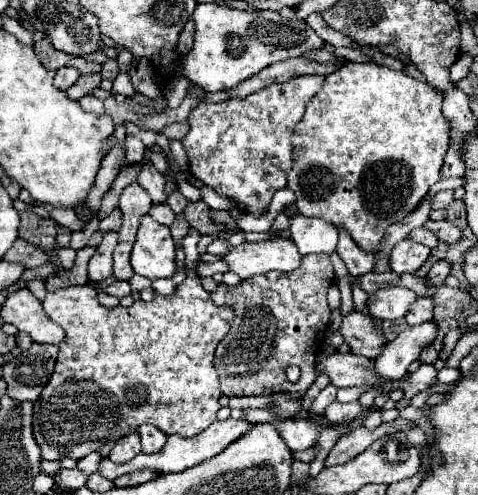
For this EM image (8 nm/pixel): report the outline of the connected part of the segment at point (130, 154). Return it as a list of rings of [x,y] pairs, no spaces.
[[[129,135],[129,139],[127,139],[127,151],[125,151],[127,165],[133,165],[133,163],[141,161],[143,153],[145,153],[145,145],[139,139],[135,139],[135,137]]]

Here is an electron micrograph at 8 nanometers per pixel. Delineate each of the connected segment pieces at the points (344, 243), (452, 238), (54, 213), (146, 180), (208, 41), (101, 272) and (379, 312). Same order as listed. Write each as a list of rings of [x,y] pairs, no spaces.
[[[339,229],[339,255],[343,259],[343,263],[347,265],[349,273],[353,277],[365,275],[373,269],[373,261],[375,257],[367,251],[363,251],[349,235],[345,229]]]
[[[429,219],[429,221],[425,223],[425,227],[427,227],[431,233],[435,233],[441,241],[445,241],[445,243],[457,243],[457,241],[461,239],[459,229],[457,229],[455,225],[451,225],[449,221],[433,221],[433,219]]]
[[[53,207],[51,209],[51,217],[59,223],[59,225],[63,225],[63,227],[67,227],[67,229],[73,229],[73,231],[79,231],[79,229],[83,229],[83,223],[75,217],[75,213],[73,213],[73,209],[63,209],[63,207]]]
[[[153,165],[143,167],[143,171],[139,173],[139,185],[149,193],[151,203],[159,205],[159,203],[167,203],[167,195],[165,195],[165,179],[161,173],[157,173],[157,169]]]
[[[209,1],[209,3],[197,3],[191,17],[195,21],[195,37],[193,37],[193,49],[185,55],[183,75],[191,83],[199,85],[203,91],[221,91],[221,89],[235,87],[237,83],[253,77],[257,71],[261,71],[271,63],[299,57],[305,51],[321,49],[325,45],[325,41],[319,39],[317,33],[305,21],[283,19],[277,11],[239,11]]]
[[[105,231],[103,241],[97,247],[97,253],[89,261],[89,281],[101,281],[113,273],[111,253],[117,245],[117,231]]]
[[[385,287],[369,297],[367,315],[383,321],[403,319],[407,315],[407,309],[417,301],[417,297],[419,295],[407,287]]]

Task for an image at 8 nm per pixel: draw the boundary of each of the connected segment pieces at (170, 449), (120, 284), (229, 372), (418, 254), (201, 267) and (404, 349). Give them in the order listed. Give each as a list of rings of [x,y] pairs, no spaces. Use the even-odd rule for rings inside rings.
[[[225,419],[225,421],[213,421],[205,431],[201,431],[199,435],[195,435],[195,437],[179,437],[179,435],[171,435],[169,439],[167,439],[167,443],[165,443],[165,447],[161,449],[161,451],[157,451],[157,453],[151,453],[151,455],[147,455],[147,453],[139,453],[137,457],[133,457],[131,461],[127,461],[127,463],[121,463],[121,465],[117,465],[117,463],[111,463],[107,457],[99,463],[99,473],[103,475],[103,477],[107,477],[107,479],[115,479],[115,477],[119,477],[119,475],[125,475],[125,473],[131,473],[131,471],[137,471],[137,469],[151,469],[151,471],[157,471],[157,473],[181,473],[181,471],[185,471],[185,469],[189,469],[189,467],[193,467],[193,465],[197,465],[197,463],[201,463],[201,461],[205,461],[205,459],[211,459],[213,455],[217,455],[217,453],[221,453],[229,443],[233,443],[233,439],[237,439],[237,437],[241,437],[247,429],[251,427],[251,423],[247,423],[247,421],[235,421],[235,419]]]
[[[115,281],[115,283],[109,285],[105,291],[121,299],[121,297],[125,297],[125,295],[131,295],[131,285],[129,285],[129,281]]]
[[[311,253],[289,273],[269,271],[243,279],[233,287],[219,283],[215,291],[211,291],[213,303],[229,305],[235,311],[231,329],[217,345],[213,361],[223,395],[269,395],[273,391],[303,395],[309,389],[317,377],[313,371],[313,355],[321,349],[331,317],[327,303],[327,287],[331,283],[335,283],[335,273],[329,257],[325,253]],[[289,365],[299,365],[301,369],[301,377],[295,383],[285,377]]]
[[[401,241],[393,247],[391,251],[391,269],[397,271],[397,273],[415,273],[429,257],[431,249],[421,245],[421,243],[415,243],[415,241]]]
[[[215,261],[215,263],[199,263],[197,265],[197,273],[199,273],[199,277],[211,277],[213,273],[225,273],[227,271],[227,267],[225,267],[225,263],[219,263],[219,261]]]
[[[433,321],[409,327],[397,335],[397,339],[385,343],[381,353],[375,357],[375,375],[381,379],[401,379],[409,373],[409,365],[419,357],[421,349],[433,343],[437,327]]]

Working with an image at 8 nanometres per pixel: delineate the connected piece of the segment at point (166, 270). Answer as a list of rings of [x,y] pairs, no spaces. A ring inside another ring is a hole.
[[[143,215],[137,241],[131,251],[131,265],[137,275],[159,279],[175,273],[175,243],[169,227],[157,223],[151,215]]]

